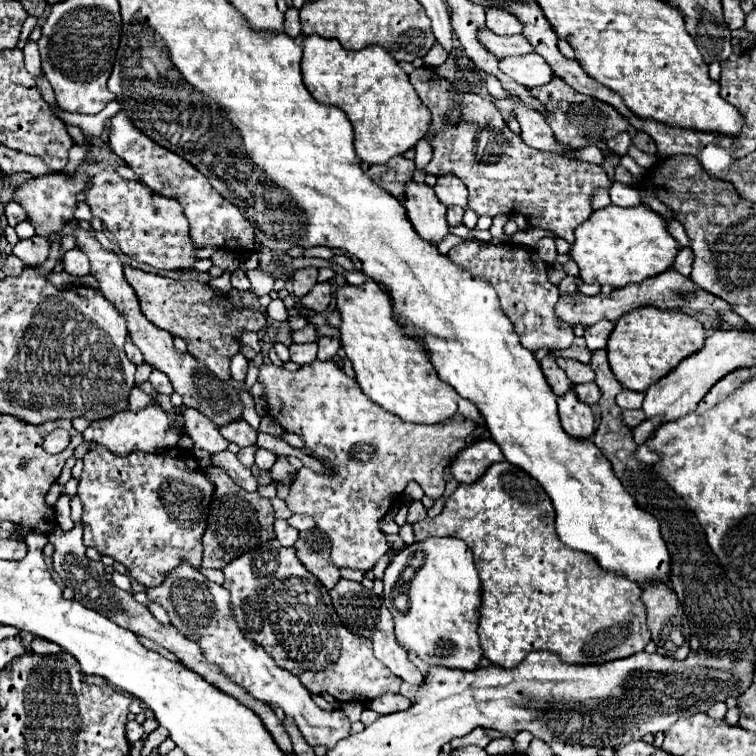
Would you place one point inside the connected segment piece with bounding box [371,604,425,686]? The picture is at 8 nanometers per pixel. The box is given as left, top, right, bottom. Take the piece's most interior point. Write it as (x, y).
(385, 646)

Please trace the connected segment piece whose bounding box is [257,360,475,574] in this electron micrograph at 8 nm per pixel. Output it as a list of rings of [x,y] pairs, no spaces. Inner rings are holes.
[[[315,360],[313,364],[301,366],[297,372],[289,372],[273,364],[261,366],[257,382],[263,386],[263,394],[267,398],[267,414],[275,422],[279,422],[283,430],[301,436],[305,444],[317,444],[313,450],[315,458],[333,466],[331,474],[319,474],[303,466],[297,472],[285,500],[289,510],[295,514],[311,516],[317,528],[329,534],[333,542],[333,564],[337,568],[353,568],[363,574],[371,570],[375,562],[389,550],[385,534],[379,530],[379,520],[389,512],[393,500],[413,480],[419,482],[425,494],[433,500],[441,498],[445,490],[445,472],[449,464],[457,458],[457,454],[467,446],[465,438],[475,430],[471,420],[461,420],[461,416],[455,416],[445,424],[435,426],[405,424],[401,418],[389,414],[379,404],[373,404],[363,394],[357,380],[349,378],[343,368],[331,360]]]

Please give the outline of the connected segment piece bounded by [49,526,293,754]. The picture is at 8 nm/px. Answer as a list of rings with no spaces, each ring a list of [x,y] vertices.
[[[55,526],[53,532],[49,534],[49,542],[51,542],[53,548],[55,548],[55,550],[53,550],[53,570],[55,570],[57,576],[63,580],[63,584],[65,584],[67,588],[73,590],[77,602],[81,602],[81,604],[93,608],[95,612],[101,612],[103,616],[109,616],[109,620],[121,624],[123,628],[131,628],[131,632],[135,632],[137,636],[151,638],[153,642],[157,642],[157,644],[165,646],[167,650],[171,650],[187,668],[195,670],[195,672],[197,672],[199,676],[203,676],[207,682],[211,682],[211,684],[217,686],[219,690],[227,692],[229,696],[237,698],[241,704],[249,706],[249,708],[263,720],[265,728],[271,732],[271,736],[273,736],[273,740],[277,742],[277,746],[279,746],[285,754],[293,752],[289,734],[285,732],[283,724],[279,724],[275,712],[273,712],[267,704],[263,704],[263,702],[255,700],[253,696],[249,696],[239,684],[233,684],[231,680],[225,680],[225,676],[221,676],[221,672],[217,672],[217,668],[213,668],[213,664],[207,664],[207,660],[205,660],[201,648],[199,648],[195,642],[187,640],[181,632],[177,632],[177,628],[159,624],[159,622],[153,618],[153,614],[149,612],[149,608],[147,608],[145,604],[137,604],[137,602],[133,600],[133,594],[131,594],[131,592],[125,592],[125,590],[121,590],[121,588],[117,588],[117,586],[113,584],[111,576],[105,572],[105,566],[101,564],[101,560],[95,562],[95,560],[89,560],[89,558],[85,556],[87,546],[83,544],[83,528],[81,528],[81,526],[75,526],[73,530],[67,530],[67,532],[65,532],[63,528]]]

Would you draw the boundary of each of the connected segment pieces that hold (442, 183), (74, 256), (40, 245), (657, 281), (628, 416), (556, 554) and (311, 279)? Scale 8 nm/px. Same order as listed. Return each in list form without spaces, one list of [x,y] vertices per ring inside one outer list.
[[[445,174],[437,178],[437,184],[433,186],[435,194],[439,198],[441,204],[449,206],[461,206],[467,208],[467,188],[461,180],[457,180],[457,176],[453,174]]]
[[[73,248],[73,250],[65,252],[63,262],[65,262],[65,270],[69,274],[75,274],[75,276],[85,276],[91,270],[89,258],[81,248]]]
[[[33,236],[33,238],[27,238],[27,240],[19,240],[13,246],[13,254],[27,266],[43,264],[49,256],[49,240],[45,240],[43,236]]]
[[[673,268],[665,270],[663,274],[657,274],[653,278],[647,278],[643,280],[641,284],[629,284],[625,288],[619,288],[619,290],[613,290],[609,294],[597,294],[597,296],[585,296],[581,292],[575,292],[575,294],[569,294],[569,296],[563,296],[559,298],[557,302],[557,316],[567,322],[569,326],[573,324],[583,324],[583,326],[591,326],[603,318],[611,320],[611,322],[617,322],[623,314],[635,310],[635,308],[641,308],[641,306],[657,306],[661,310],[683,310],[683,312],[701,312],[701,310],[733,310],[725,300],[705,292],[703,288],[697,288],[693,284],[693,280],[681,276],[679,272],[675,272]]]
[[[623,410],[623,422],[627,424],[627,426],[631,426],[631,428],[635,428],[635,426],[639,426],[643,420],[645,420],[645,416],[641,416],[641,410]]]
[[[509,462],[493,464],[471,484],[459,484],[447,498],[443,512],[435,518],[415,522],[413,532],[417,540],[455,536],[471,548],[483,586],[479,620],[481,648],[483,656],[501,668],[521,664],[533,650],[549,650],[571,664],[605,664],[641,652],[651,640],[645,624],[641,586],[605,572],[589,554],[565,548],[555,534],[555,512],[547,492],[527,472]]]
[[[299,268],[293,274],[293,292],[295,296],[303,298],[315,284],[317,284],[317,268]]]

